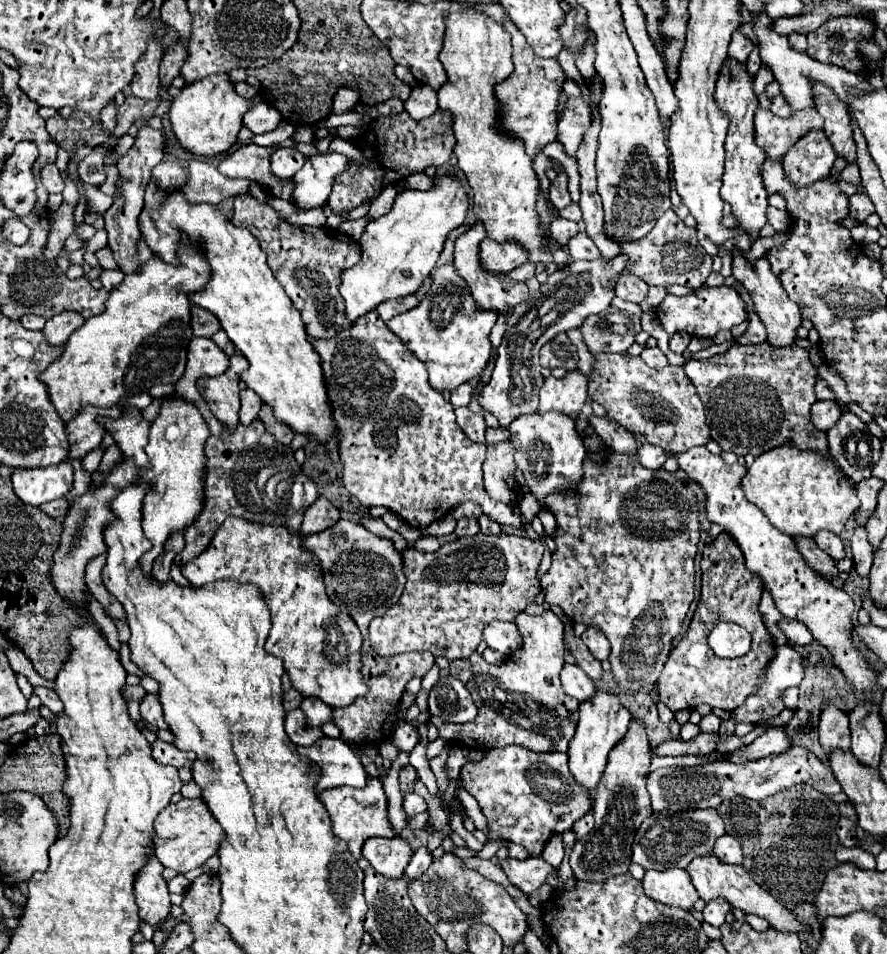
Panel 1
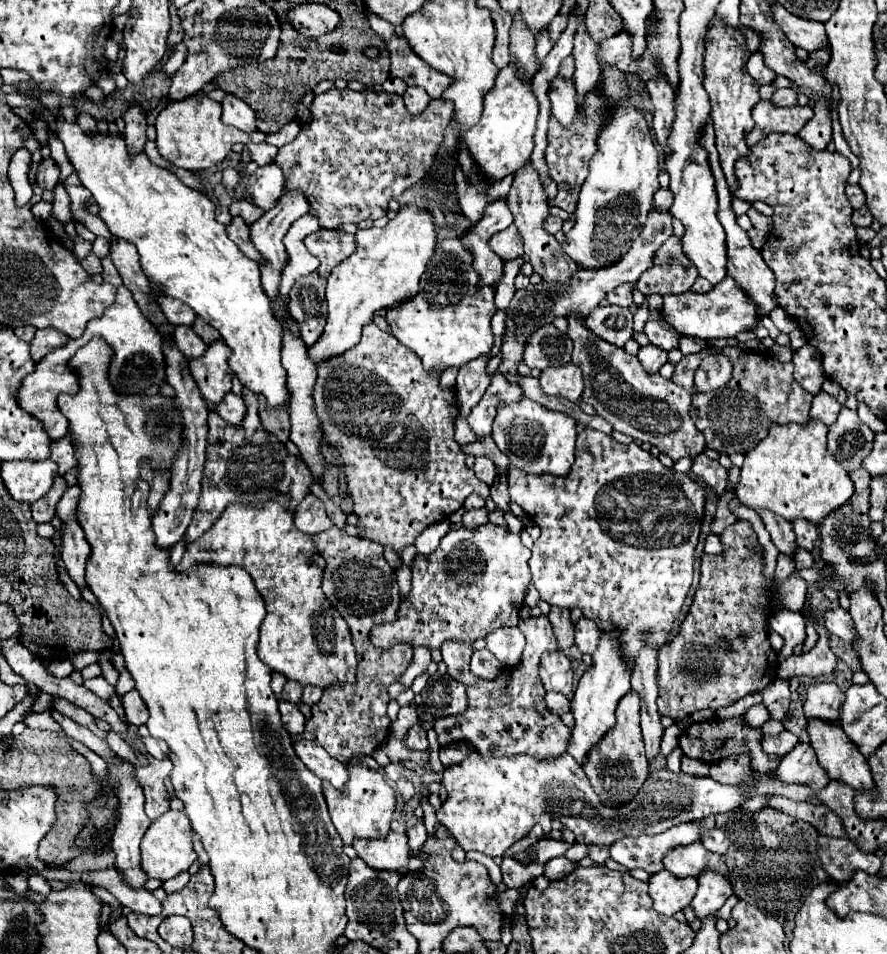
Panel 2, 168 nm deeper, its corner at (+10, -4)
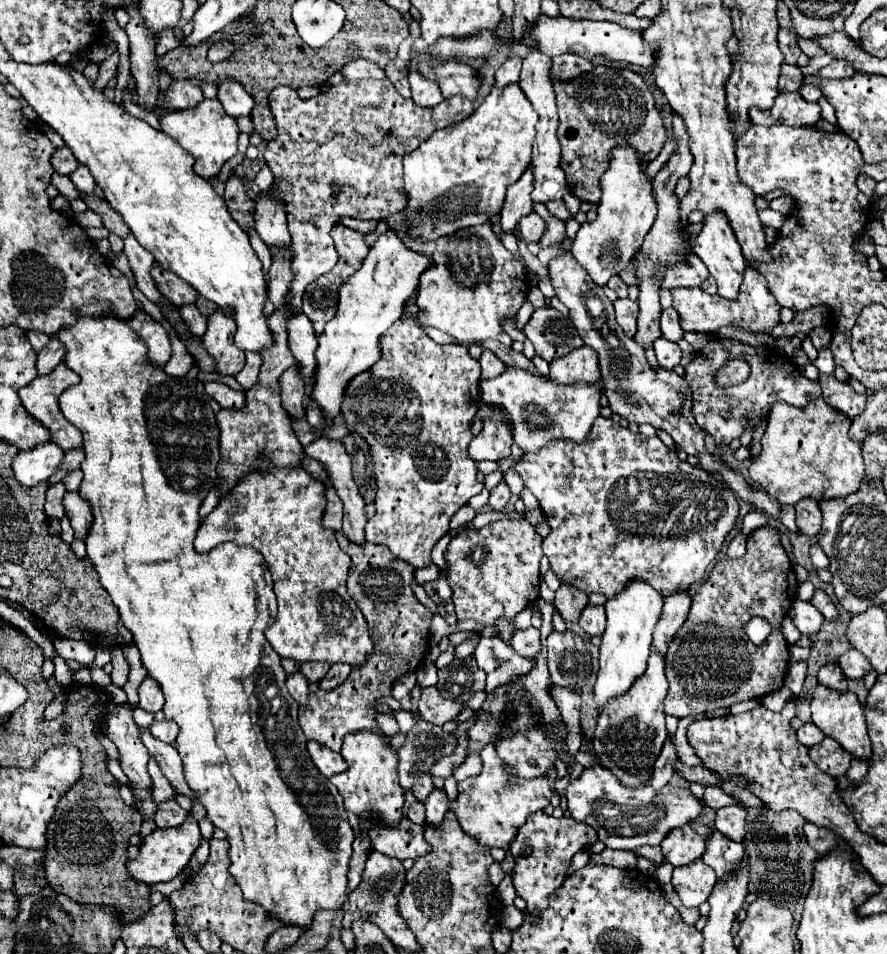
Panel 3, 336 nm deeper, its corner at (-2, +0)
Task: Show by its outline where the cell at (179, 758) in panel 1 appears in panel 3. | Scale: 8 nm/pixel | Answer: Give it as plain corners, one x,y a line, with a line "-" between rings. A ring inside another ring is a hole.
154,722
150,726
150,732
154,734
154,738
166,742
166,744
174,744
176,736
178,736
178,726
174,726
174,722

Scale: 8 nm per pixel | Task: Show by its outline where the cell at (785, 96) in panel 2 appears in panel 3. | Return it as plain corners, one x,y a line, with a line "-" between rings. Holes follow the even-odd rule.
804,84
804,86
800,88
800,96
802,96
806,102
818,102
818,100
822,98
822,92
820,92
816,86
812,86
812,84

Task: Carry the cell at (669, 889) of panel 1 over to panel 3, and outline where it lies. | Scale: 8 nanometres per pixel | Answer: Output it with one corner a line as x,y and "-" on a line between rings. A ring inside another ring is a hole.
702,860
692,862
690,866
674,868
672,886
678,892
686,908
696,908
708,900
716,884
716,872
706,866

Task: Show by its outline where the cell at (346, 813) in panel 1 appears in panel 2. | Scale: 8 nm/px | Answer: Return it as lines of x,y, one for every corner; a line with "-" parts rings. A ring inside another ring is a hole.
348,764
350,780
346,782
344,790
334,790
330,782
322,782
322,790
328,802
328,810
332,822
342,836
344,846
350,846
354,838
386,838
390,830
390,822
396,812
396,794
392,786
386,782
384,774
366,766
352,766

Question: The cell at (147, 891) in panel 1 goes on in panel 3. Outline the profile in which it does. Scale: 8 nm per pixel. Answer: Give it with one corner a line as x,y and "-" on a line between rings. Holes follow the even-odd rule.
126,704
116,706
116,712
110,714
110,716
104,720
104,734
106,734
106,736
116,744
116,748
118,748
120,766
122,766
124,774
128,776
128,788
132,790
132,794
134,794
134,798
136,798
134,808
142,814
144,820
152,820
154,814
156,814
156,810
158,810
158,806
156,806
154,796
152,796
154,784
152,784
152,778
150,778
150,774
148,774
148,760
150,760
150,756
148,756
148,750
142,746
142,742
140,742
140,738
138,738
138,726
136,726
136,722
132,720
132,710
130,710

